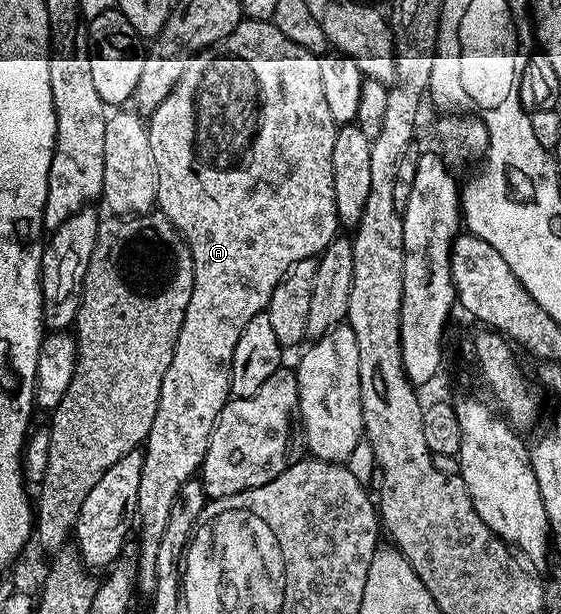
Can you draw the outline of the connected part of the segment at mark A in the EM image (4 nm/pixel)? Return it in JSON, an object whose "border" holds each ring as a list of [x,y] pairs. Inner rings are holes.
{"border":[[[243,18],[242,23],[234,32],[228,37],[224,37],[219,43],[212,47],[206,48],[204,51],[199,51],[197,55],[187,61],[184,73],[180,73],[180,81],[176,81],[176,85],[172,89],[172,93],[168,93],[168,97],[164,97],[164,101],[160,103],[153,114],[148,117],[148,141],[152,141],[152,158],[156,161],[156,173],[158,174],[158,202],[156,204],[157,210],[161,211],[163,215],[168,217],[168,221],[172,221],[172,225],[182,235],[182,240],[187,243],[192,253],[192,261],[194,262],[194,284],[192,285],[192,297],[188,301],[188,309],[184,313],[184,325],[180,325],[180,333],[176,341],[176,349],[172,353],[172,365],[168,365],[168,373],[164,373],[164,385],[160,385],[160,405],[156,409],[156,421],[152,421],[152,429],[148,433],[144,444],[144,454],[142,460],[144,461],[144,469],[140,473],[140,497],[138,498],[138,514],[136,516],[137,526],[142,526],[142,532],[138,535],[138,551],[136,550],[136,558],[138,560],[138,591],[141,594],[146,594],[146,597],[153,596],[156,589],[156,557],[160,554],[160,541],[164,538],[164,533],[168,529],[168,513],[172,513],[172,505],[176,501],[176,497],[180,493],[180,489],[188,480],[195,478],[201,472],[202,462],[208,453],[208,441],[212,441],[212,433],[214,427],[218,424],[220,413],[224,409],[224,405],[232,398],[230,394],[230,370],[232,369],[232,353],[236,349],[236,341],[240,341],[240,333],[244,333],[244,325],[248,325],[248,321],[252,321],[252,317],[263,314],[265,312],[268,301],[272,297],[272,289],[276,289],[276,285],[280,285],[280,281],[284,277],[284,273],[288,273],[288,269],[292,269],[292,265],[296,265],[296,261],[304,261],[305,259],[313,259],[322,254],[322,250],[335,239],[339,234],[340,224],[338,222],[338,214],[336,213],[336,197],[332,189],[332,145],[336,145],[336,133],[338,127],[336,126],[331,113],[328,111],[327,100],[324,97],[323,81],[320,78],[320,58],[315,52],[304,49],[300,45],[296,45],[292,41],[288,41],[288,37],[284,37],[284,33],[280,33],[280,29],[274,27],[273,22],[264,19],[247,19]]]}

